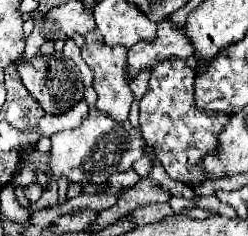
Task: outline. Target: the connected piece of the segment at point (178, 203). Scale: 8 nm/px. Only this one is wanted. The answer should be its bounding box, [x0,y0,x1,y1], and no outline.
[169,196,197,214]

